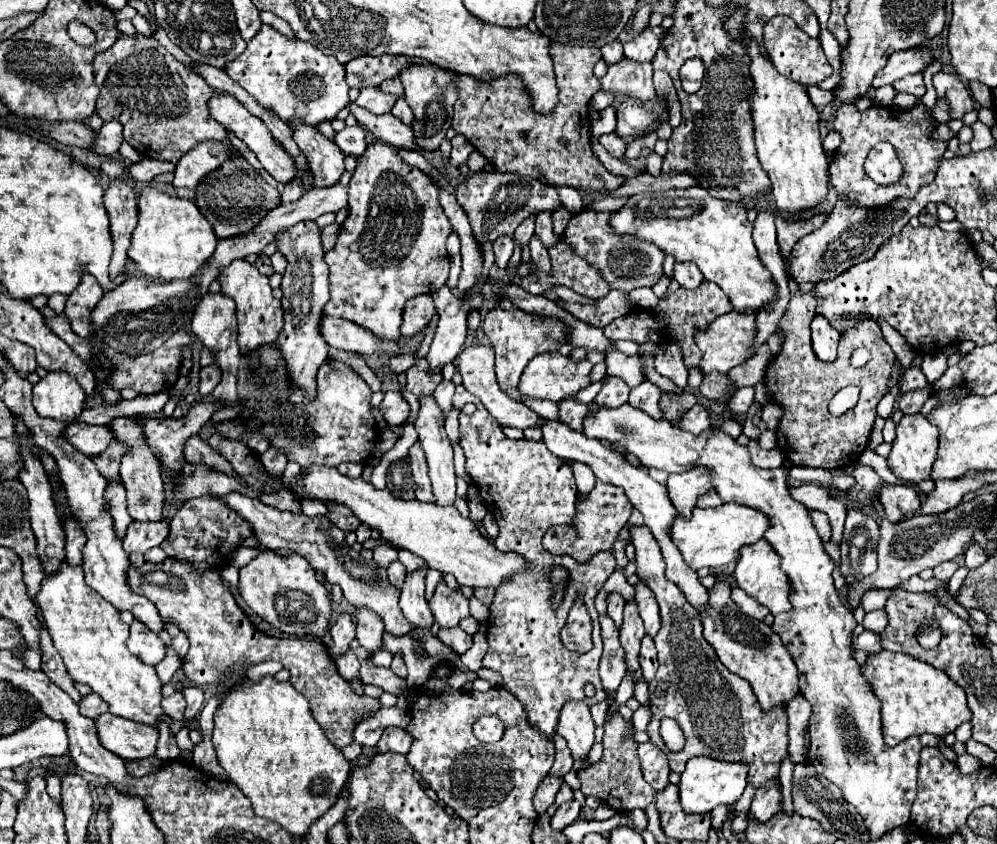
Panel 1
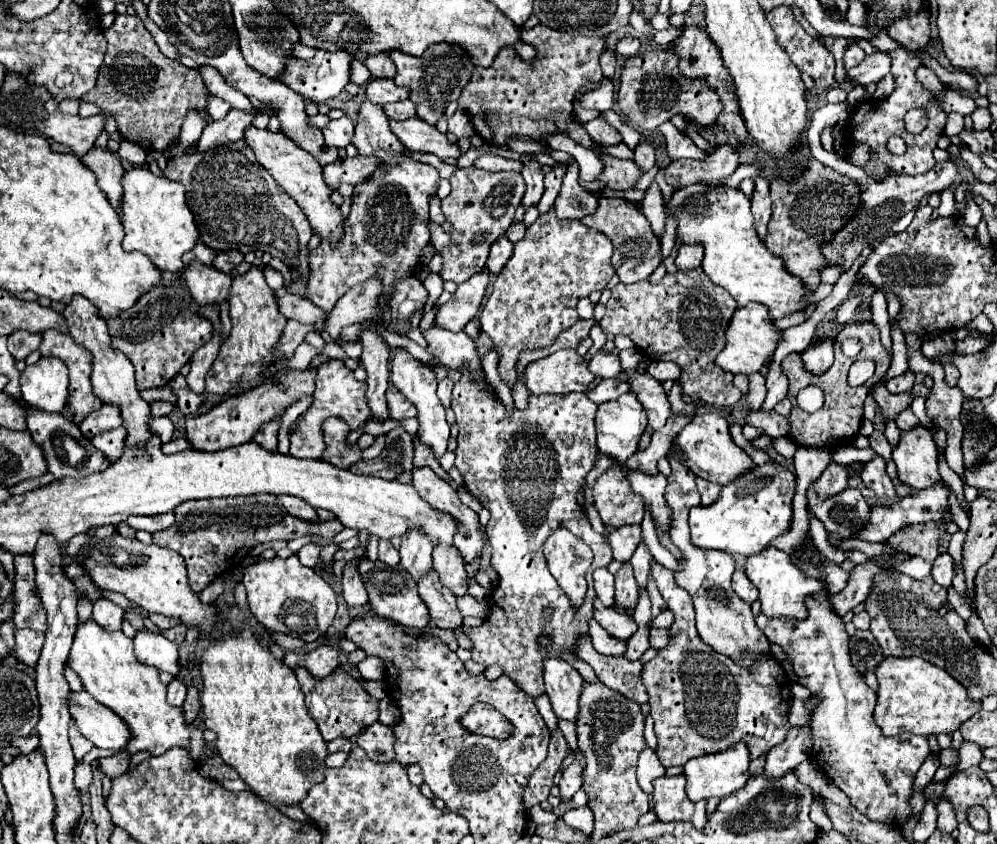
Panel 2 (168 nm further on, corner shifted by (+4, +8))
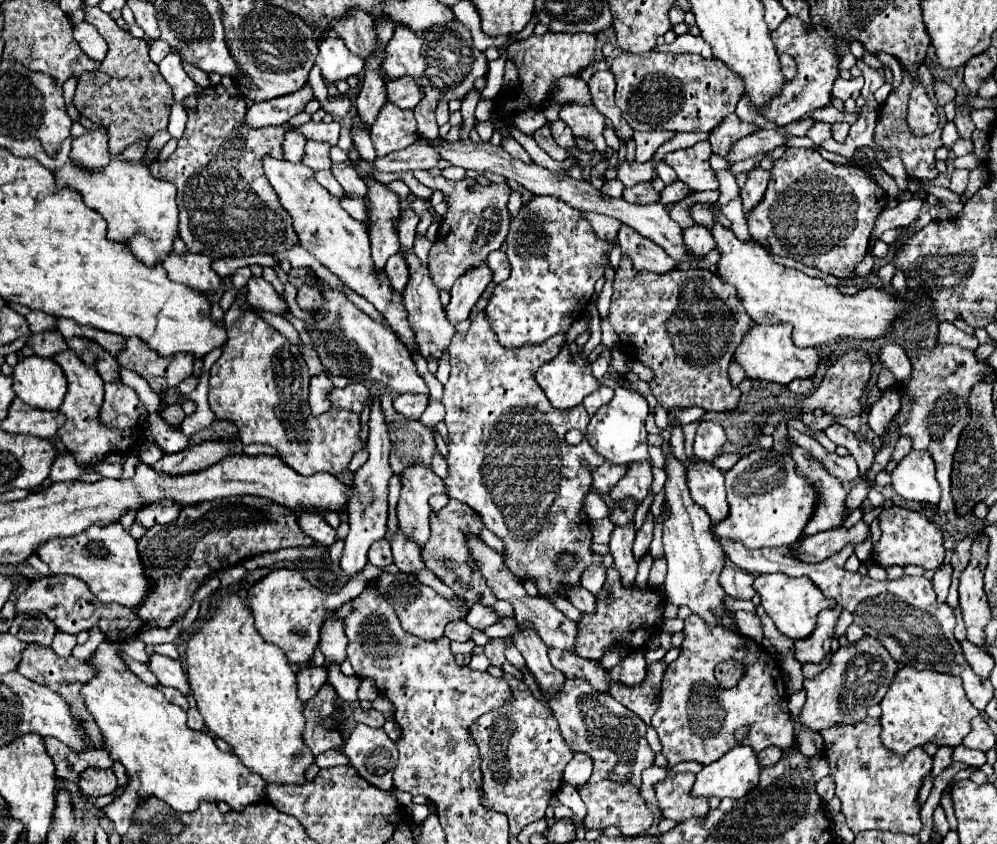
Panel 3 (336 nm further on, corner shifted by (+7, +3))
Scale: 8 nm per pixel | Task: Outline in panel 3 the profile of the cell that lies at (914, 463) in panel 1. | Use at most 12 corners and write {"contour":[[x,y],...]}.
{"contour":[[910,451],[892,471],[906,501],[938,505],[928,453]]}

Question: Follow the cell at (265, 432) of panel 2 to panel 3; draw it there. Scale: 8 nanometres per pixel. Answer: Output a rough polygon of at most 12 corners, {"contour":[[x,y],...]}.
{"contour":[[224,315],[210,409],[296,473],[340,475],[360,415],[312,415],[298,349]]}

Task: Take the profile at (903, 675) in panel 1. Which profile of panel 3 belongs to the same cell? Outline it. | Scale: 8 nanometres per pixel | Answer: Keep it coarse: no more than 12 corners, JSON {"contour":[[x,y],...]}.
{"contour":[[902,667],[882,743],[958,747],[980,713],[960,677]]}

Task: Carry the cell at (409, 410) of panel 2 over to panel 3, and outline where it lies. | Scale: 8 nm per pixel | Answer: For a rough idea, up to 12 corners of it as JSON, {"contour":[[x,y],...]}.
{"contour":[[404,393],[394,399],[396,411],[420,419],[428,395]]}

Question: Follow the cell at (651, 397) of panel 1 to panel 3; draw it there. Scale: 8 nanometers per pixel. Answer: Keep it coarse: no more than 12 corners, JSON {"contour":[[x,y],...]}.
{"contour":[[668,457],[668,603],[710,625],[724,607],[724,551]]}

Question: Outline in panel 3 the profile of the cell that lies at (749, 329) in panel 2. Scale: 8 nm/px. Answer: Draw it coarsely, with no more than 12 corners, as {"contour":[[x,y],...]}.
{"contour":[[756,325],[736,349],[748,379],[788,385],[820,355],[792,325]]}

